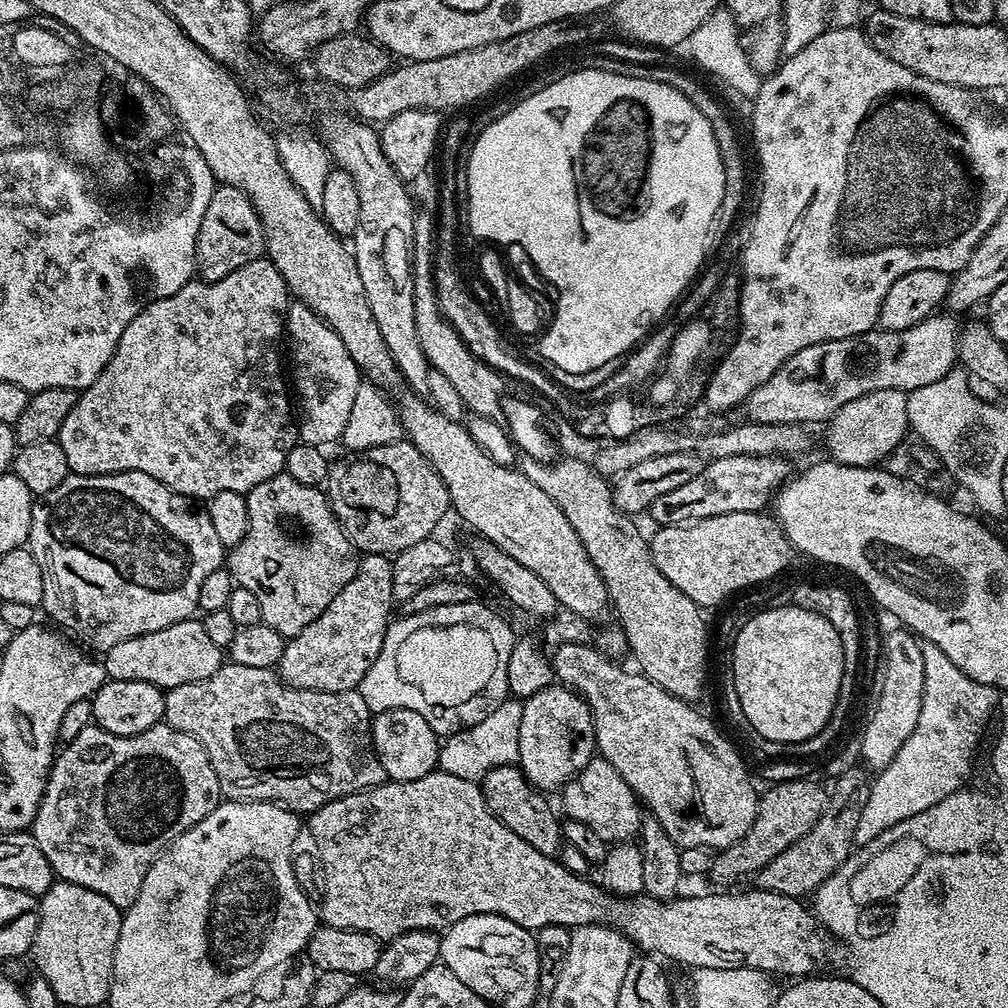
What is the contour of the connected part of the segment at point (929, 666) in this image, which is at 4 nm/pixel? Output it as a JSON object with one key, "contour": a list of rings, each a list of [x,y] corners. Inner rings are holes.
{"contour":[[[922,643],[922,662],[926,680],[922,694],[922,711],[914,734],[902,742],[902,750],[894,754],[890,766],[879,769],[871,781],[862,818],[858,818],[856,844],[871,845],[898,822],[938,806],[942,798],[961,791],[964,779],[972,772],[972,755],[980,744],[980,735],[988,719],[998,712],[998,692],[989,684],[974,682],[938,646]]]}

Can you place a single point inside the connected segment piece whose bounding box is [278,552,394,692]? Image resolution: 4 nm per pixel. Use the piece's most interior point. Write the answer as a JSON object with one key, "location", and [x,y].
{"location":[332,655]}

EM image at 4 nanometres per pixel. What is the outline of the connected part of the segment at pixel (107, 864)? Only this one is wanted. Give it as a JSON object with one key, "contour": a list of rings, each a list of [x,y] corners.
{"contour":[[[93,722],[86,726],[86,730],[82,730],[82,734],[78,734],[78,738],[67,741],[55,753],[52,769],[48,771],[48,787],[44,789],[42,802],[38,806],[38,814],[34,814],[30,831],[34,842],[38,842],[38,850],[46,854],[46,862],[50,862],[53,873],[63,883],[86,886],[86,890],[94,890],[94,894],[102,894],[102,898],[110,898],[110,902],[114,902],[116,908],[126,910],[134,902],[134,898],[138,898],[138,890],[142,890],[142,878],[146,878],[146,870],[156,861],[157,856],[186,830],[202,822],[202,818],[206,818],[206,814],[213,812],[221,802],[218,774],[214,774],[214,766],[202,742],[198,742],[198,738],[177,728],[171,728],[169,724],[163,722],[150,726],[150,730],[142,730],[142,734],[133,736],[110,734]]]}

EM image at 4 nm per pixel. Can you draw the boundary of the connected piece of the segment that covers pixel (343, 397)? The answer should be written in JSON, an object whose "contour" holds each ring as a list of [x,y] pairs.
{"contour":[[[299,302],[289,303],[288,312],[284,316],[284,330],[287,351],[288,348],[292,351],[290,380],[298,401],[299,443],[313,444],[316,448],[324,448],[334,442],[336,444],[349,421],[354,398],[362,383],[360,367],[354,358],[350,358],[342,338],[338,338],[336,331],[322,318],[318,318],[310,306]]]}

